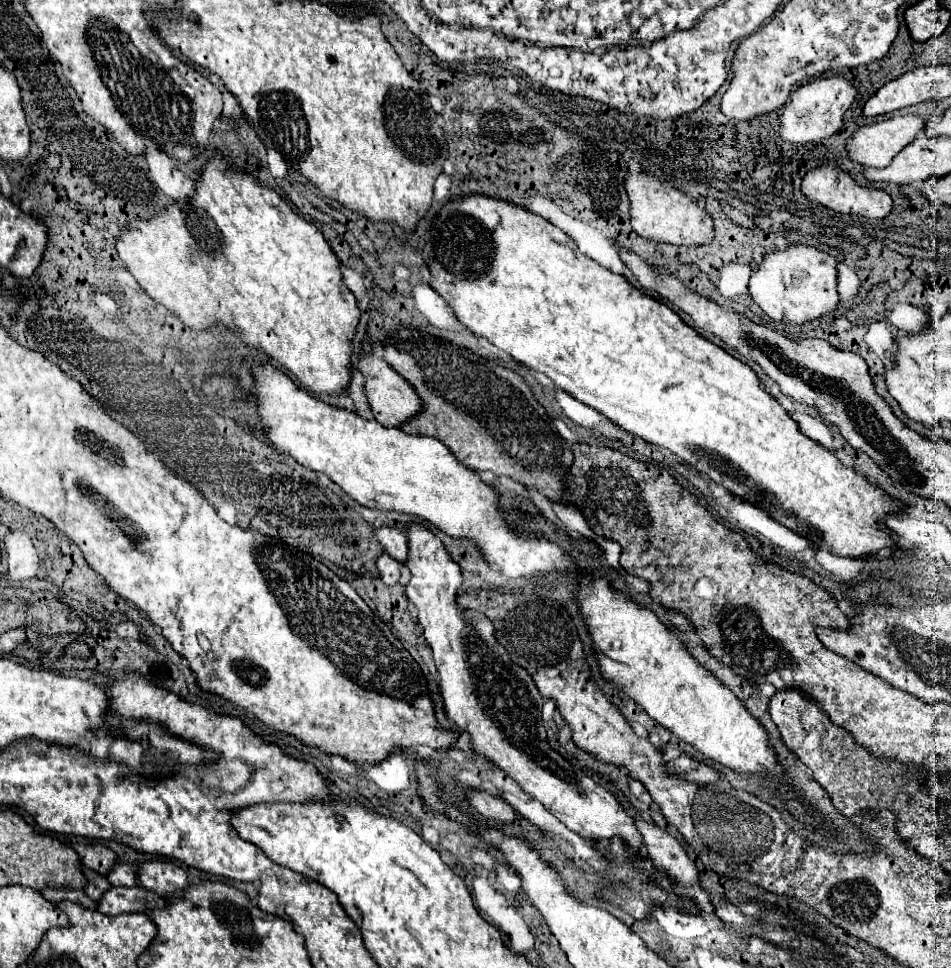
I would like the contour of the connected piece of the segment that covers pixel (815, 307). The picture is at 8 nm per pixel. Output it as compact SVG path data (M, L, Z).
M788 244L784 250L774 250L762 258L752 270L748 290L752 300L772 318L792 324L802 324L820 318L838 306L836 292L836 258L808 244Z

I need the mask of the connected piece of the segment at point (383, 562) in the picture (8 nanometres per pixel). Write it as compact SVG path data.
M382 554L378 558L376 566L378 566L378 572L380 572L380 580L386 586L394 586L398 582L398 578L400 578L400 566L402 566L398 560L390 558L388 554Z

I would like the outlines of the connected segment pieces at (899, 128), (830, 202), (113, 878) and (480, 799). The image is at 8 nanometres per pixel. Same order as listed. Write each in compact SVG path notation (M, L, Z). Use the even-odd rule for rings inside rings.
M896 116L870 126L860 126L846 146L848 154L858 164L884 168L900 150L924 132L924 124L926 120L920 116Z
M826 164L826 166L810 170L802 178L802 192L810 200L816 200L816 202L824 204L826 208L830 208L834 212L842 212L842 214L860 214L864 218L884 218L892 210L892 198L888 196L888 192L878 190L878 188L860 186L846 170L842 170L834 164Z
M116 864L110 870L108 880L112 882L112 886L138 886L138 874L128 864Z
M472 790L470 792L470 804L484 818L492 818L492 820L500 820L500 822L514 822L518 818L518 814L502 798L496 798L496 796L486 794L486 792L474 792Z

